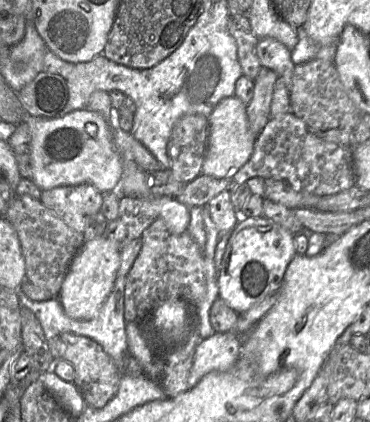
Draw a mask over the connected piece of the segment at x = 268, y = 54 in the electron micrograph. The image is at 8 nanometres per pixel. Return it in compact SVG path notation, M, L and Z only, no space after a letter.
M260 38L256 45L256 54L261 66L275 71L290 90L295 68L291 51L277 39Z

